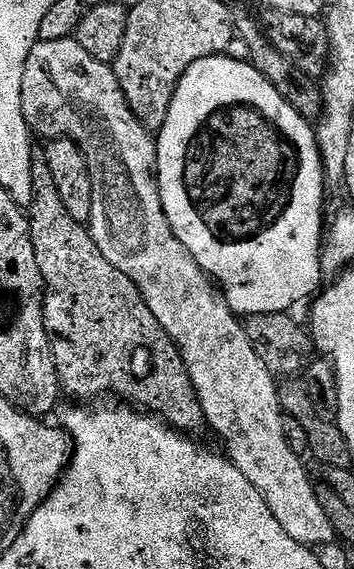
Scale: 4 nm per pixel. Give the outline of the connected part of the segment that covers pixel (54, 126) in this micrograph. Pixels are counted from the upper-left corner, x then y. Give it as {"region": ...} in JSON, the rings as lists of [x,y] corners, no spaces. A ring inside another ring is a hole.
{"region":[[[74,37],[65,40],[53,40],[52,42],[38,41],[29,52],[29,60],[25,64],[25,76],[21,80],[21,108],[32,135],[44,134],[44,139],[47,140],[68,138],[78,144],[79,151],[85,156],[85,164],[91,181],[91,221],[89,229],[93,240],[97,244],[97,248],[101,248],[101,256],[105,256],[105,260],[109,260],[109,264],[113,264],[113,268],[117,268],[117,272],[125,272],[125,276],[129,276],[129,280],[133,280],[133,284],[137,284],[145,304],[149,304],[149,312],[153,312],[153,316],[157,316],[157,324],[161,324],[161,328],[165,328],[165,332],[169,332],[169,336],[177,344],[177,348],[185,360],[189,380],[193,380],[197,400],[201,400],[204,423],[208,427],[212,426],[215,429],[216,436],[227,445],[227,450],[225,449],[226,457],[230,458],[231,463],[241,472],[245,472],[245,480],[249,480],[249,484],[253,484],[253,488],[257,488],[257,492],[261,492],[261,496],[265,496],[265,504],[269,504],[269,512],[273,512],[273,516],[277,516],[281,528],[285,528],[285,532],[289,532],[289,536],[293,536],[293,540],[297,540],[303,546],[310,547],[336,541],[337,531],[332,528],[329,516],[325,516],[325,508],[321,508],[319,497],[315,491],[316,483],[311,482],[310,476],[307,475],[307,470],[303,467],[304,459],[294,454],[285,438],[282,428],[284,413],[283,406],[279,403],[279,386],[277,385],[276,375],[271,374],[269,368],[265,368],[261,356],[257,356],[257,352],[249,340],[244,323],[231,311],[227,299],[223,297],[218,285],[199,267],[197,260],[193,260],[193,256],[185,248],[185,244],[181,244],[181,240],[177,240],[177,236],[165,216],[165,208],[161,204],[161,192],[159,191],[157,152],[155,151],[156,139],[153,137],[152,131],[148,130],[142,120],[133,112],[133,108],[129,108],[129,104],[125,100],[125,92],[117,80],[114,69],[108,63],[89,56],[89,52],[85,52],[85,48],[81,48],[81,44],[77,44]]]}

